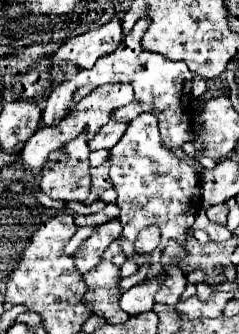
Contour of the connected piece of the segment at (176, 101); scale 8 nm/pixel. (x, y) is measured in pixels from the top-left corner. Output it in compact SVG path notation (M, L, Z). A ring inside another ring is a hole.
M146 18L138 20L132 32L126 36L126 40L122 40L120 46L110 56L102 56L102 60L98 60L98 64L94 64L92 70L78 72L76 76L54 86L46 102L42 122L44 126L56 126L60 120L68 116L70 110L74 110L76 102L80 102L84 96L92 92L92 88L100 84L110 84L110 82L126 82L134 88L134 100L118 110L118 122L132 122L142 112L154 114L160 120L160 132L162 132L164 144L170 150L174 150L180 160L200 166L194 158L188 158L180 148L184 142L194 140L194 136L190 134L190 118L188 118L190 116L190 90L192 90L190 70L182 62L172 62L170 58L158 56L154 52L142 52L140 38L142 38L142 32L146 32L146 24L148 24Z

